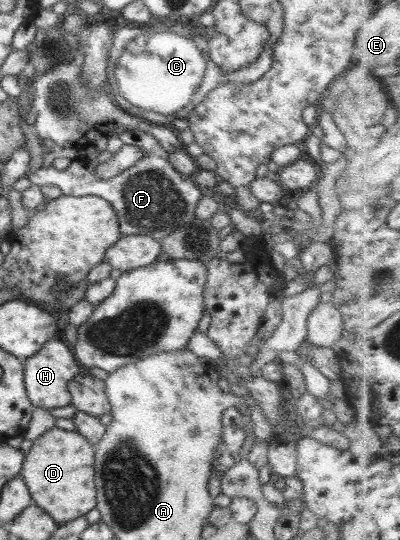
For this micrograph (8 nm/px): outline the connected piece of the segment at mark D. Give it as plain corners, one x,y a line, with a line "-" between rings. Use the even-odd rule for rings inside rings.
53,427
33,441
20,472
33,500
58,524
86,515
95,508
93,448
77,431

